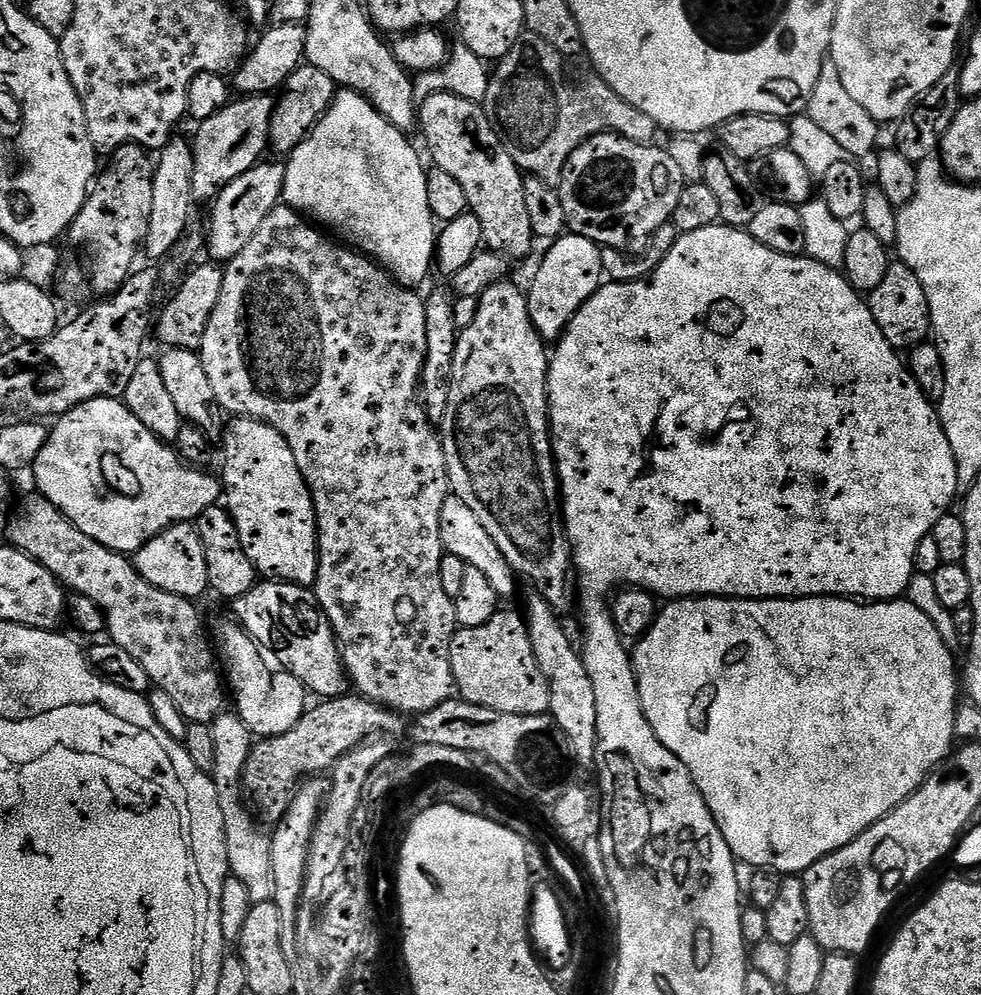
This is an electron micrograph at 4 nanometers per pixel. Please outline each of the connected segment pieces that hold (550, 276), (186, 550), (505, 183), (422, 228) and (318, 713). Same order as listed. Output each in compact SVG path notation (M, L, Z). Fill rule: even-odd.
M567 233L553 241L547 248L549 250L545 254L531 286L528 286L526 295L528 297L528 309L535 328L545 341L552 342L563 335L563 331L568 327L568 322L573 314L601 287L604 275L601 266L601 248L588 238L582 238L576 233Z
M195 523L175 524L150 538L134 554L138 574L158 590L180 596L184 600L199 601L203 592L209 591L206 574L206 550L202 550L202 538Z
M449 92L426 96L418 108L418 128L421 133L424 131L431 163L458 178L462 185L468 212L482 222L484 244L499 256L513 261L530 255L534 237L526 210L525 177L500 143L500 136L483 107L475 100Z
M347 90L337 91L327 112L312 127L312 131L308 133L306 139L287 157L282 200L287 207L293 208L295 212L311 218L317 225L323 226L325 229L333 228L333 230L328 229L333 233L341 232L345 236L343 239L353 249L359 250L363 255L375 260L397 284L402 284L405 288L415 289L417 287L416 284L422 283L427 278L428 271L433 271L436 258L436 241L438 239L438 221L433 218L432 211L430 210L430 201L426 198L426 178L428 177L426 164L420 161L420 156L416 153L415 146L408 140L411 139L405 133L399 132L390 121L382 118L382 114L378 114L378 110L366 97Z
M345 694L321 699L305 711L304 717L298 722L298 726L294 726L294 730L286 730L286 734L260 738L253 743L252 752L246 758L244 767L243 791L246 793L247 799L253 805L256 803L266 815L272 816L271 818L279 817L288 808L288 802L292 799L301 781L305 778L315 777L317 774L327 773L337 760L373 738L388 738L384 736L398 735L404 728L404 720L405 717L401 713L386 707L385 704L379 704L376 700L368 700L359 694Z

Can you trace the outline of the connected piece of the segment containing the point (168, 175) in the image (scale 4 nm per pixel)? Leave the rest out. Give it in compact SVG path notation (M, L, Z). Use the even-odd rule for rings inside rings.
M179 138L169 140L168 145L165 148L159 149L158 156L160 156L160 164L158 160L152 173L154 202L150 206L150 226L148 227L146 238L144 239L142 252L145 257L148 255L150 259L160 262L171 256L173 250L178 246L178 242L183 240L186 233L189 231L188 219L191 218L192 207L194 207L194 201L192 199L194 158L192 157L191 143L189 143L187 139L184 141L179 140Z

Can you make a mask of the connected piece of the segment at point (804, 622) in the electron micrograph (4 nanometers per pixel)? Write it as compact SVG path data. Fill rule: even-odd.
M697 596L687 600L674 600L665 603L657 611L656 621L650 626L650 630L645 636L635 641L630 655L646 722L650 722L654 734L658 734L658 742L662 742L662 746L666 746L666 750L670 750L670 754L677 756L686 766L686 770L691 774L692 781L698 786L718 830L722 830L722 838L726 838L726 846L730 846L732 855L739 863L748 864L753 870L767 870L777 874L802 874L807 868L814 866L814 862L818 862L822 856L834 854L836 848L846 846L846 841L849 838L858 838L861 832L870 830L870 826L874 826L877 820L885 817L910 793L916 791L924 783L932 769L941 764L953 751L952 740L954 741L956 736L956 713L958 711L956 695L959 694L960 688L956 685L956 660L952 657L952 651L953 649L940 636L940 631L934 626L934 622L930 622L928 615L922 610L918 610L918 606L911 604L907 598L861 602L855 598L842 596L802 596L782 600L733 600L726 596Z

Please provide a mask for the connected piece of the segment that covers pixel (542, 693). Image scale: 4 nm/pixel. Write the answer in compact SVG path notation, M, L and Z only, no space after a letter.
M498 610L483 626L457 627L450 642L450 666L459 699L502 714L543 716L550 709L550 686L538 670L528 626L519 611Z

